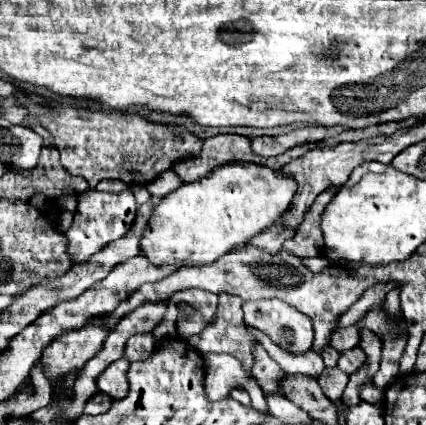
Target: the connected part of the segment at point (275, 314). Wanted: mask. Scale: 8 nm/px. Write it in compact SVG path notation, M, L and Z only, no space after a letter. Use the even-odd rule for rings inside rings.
M282 300L244 302L242 310L244 310L244 322L252 328L266 332L268 336L270 336L270 330L278 330L280 336L284 336L286 330L306 332L306 336L312 336L310 334L312 320Z

